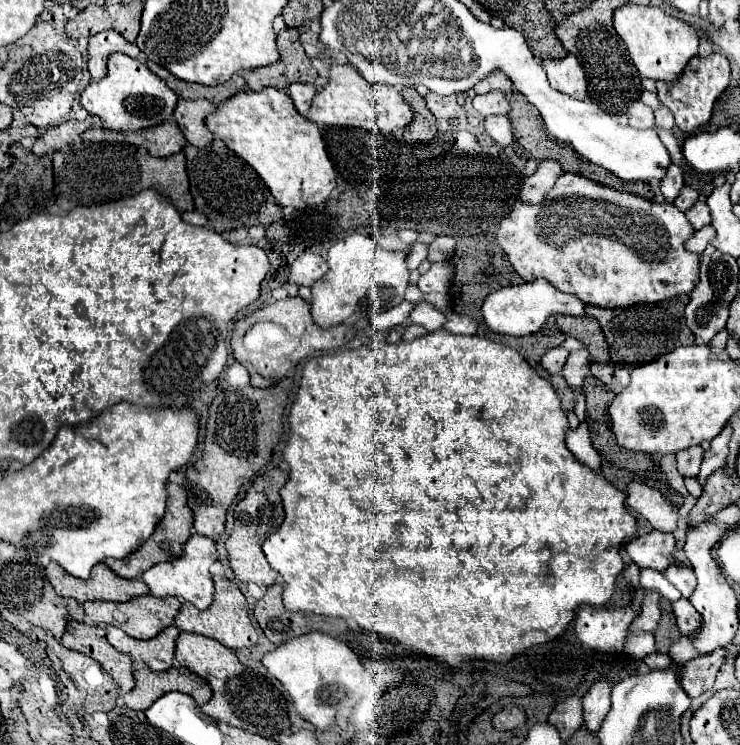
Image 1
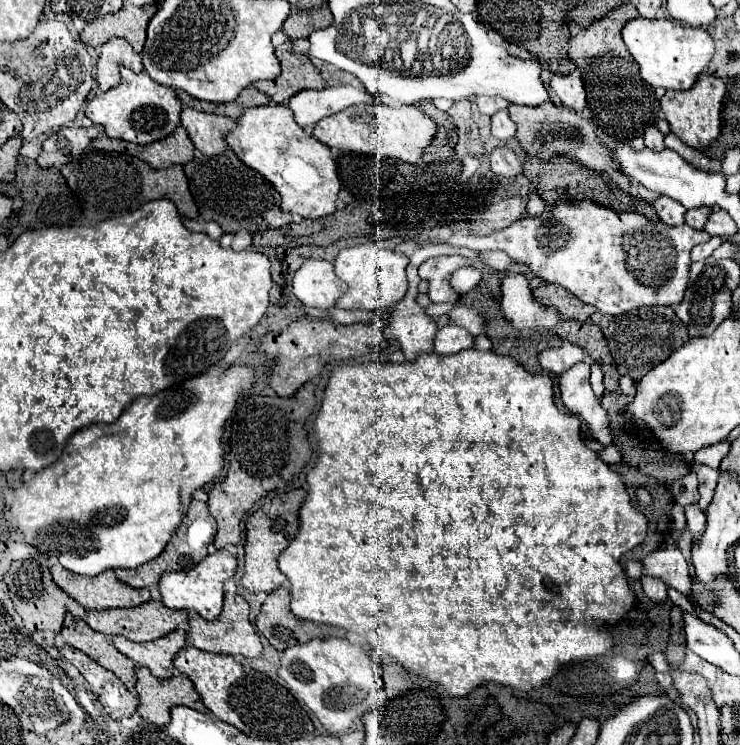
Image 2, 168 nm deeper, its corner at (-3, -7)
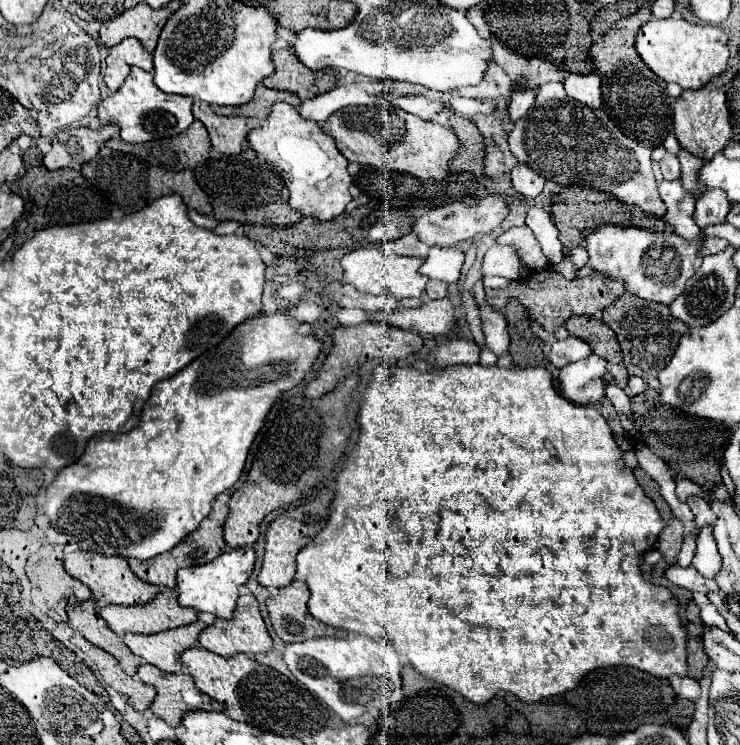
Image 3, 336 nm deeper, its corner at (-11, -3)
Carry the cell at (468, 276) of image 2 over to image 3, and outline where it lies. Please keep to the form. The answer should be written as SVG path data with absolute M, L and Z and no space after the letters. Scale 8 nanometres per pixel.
M493 245L489 253L485 253L483 261L483 275L499 275L511 281L519 279L527 265L519 259L517 247L513 245Z

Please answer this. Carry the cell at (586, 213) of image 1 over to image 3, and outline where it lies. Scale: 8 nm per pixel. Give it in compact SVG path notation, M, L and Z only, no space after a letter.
M603 225L595 229L585 241L589 251L589 265L613 279L627 285L627 293L633 293L647 301L669 305L685 287L685 281L699 269L701 257L697 257L703 245L703 235L695 241L685 241L673 231L651 233L647 229L623 229L617 225Z

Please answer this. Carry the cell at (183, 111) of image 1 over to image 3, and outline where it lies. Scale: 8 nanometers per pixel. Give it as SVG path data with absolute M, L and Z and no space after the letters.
M195 101L193 115L207 127L213 149L217 149L223 155L239 155L243 149L243 143L247 141L249 131L259 127L259 119L223 117L223 115L217 115L211 109L211 105L201 101Z

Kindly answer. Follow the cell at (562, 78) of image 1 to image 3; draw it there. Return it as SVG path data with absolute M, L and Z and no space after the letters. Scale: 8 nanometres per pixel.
M571 73L565 79L565 91L571 99L581 101L587 107L601 107L601 77L599 73L589 73L589 75L577 75Z

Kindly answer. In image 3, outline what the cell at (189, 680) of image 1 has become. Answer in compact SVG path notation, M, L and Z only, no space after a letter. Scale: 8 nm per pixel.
M143 663L137 673L143 683L151 683L157 689L151 711L171 727L177 727L189 711L223 711L223 705L201 693L187 673L169 675L149 663Z

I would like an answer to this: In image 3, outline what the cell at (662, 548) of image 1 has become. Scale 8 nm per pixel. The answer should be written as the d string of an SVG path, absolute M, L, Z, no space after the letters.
M673 565L665 571L665 577L677 587L683 587L683 589L689 589L689 591L699 591L699 593L705 593L705 595L711 593L711 591L717 591L717 587L719 587L715 581L707 581L705 577L701 577L695 567Z

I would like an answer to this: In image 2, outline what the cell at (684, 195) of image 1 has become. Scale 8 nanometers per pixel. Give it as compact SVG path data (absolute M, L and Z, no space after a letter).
M707 207L691 209L691 211L685 213L685 223L687 223L689 227L693 227L693 229L703 229L709 213L711 213L711 209L707 209Z

